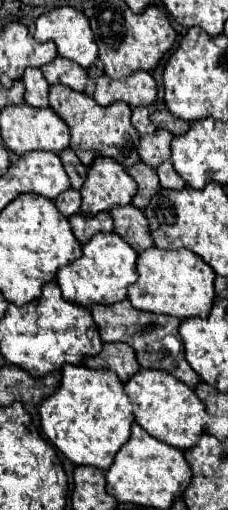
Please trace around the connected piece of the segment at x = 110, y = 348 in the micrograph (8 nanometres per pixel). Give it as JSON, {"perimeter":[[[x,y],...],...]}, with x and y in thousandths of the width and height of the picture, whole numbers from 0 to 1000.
{"perimeter":[[[461,673],[452,692],[425,700],[382,700],[364,716],[390,724],[504,727],[539,751],[557,751],[618,724],[592,688],[548,673]]]}

